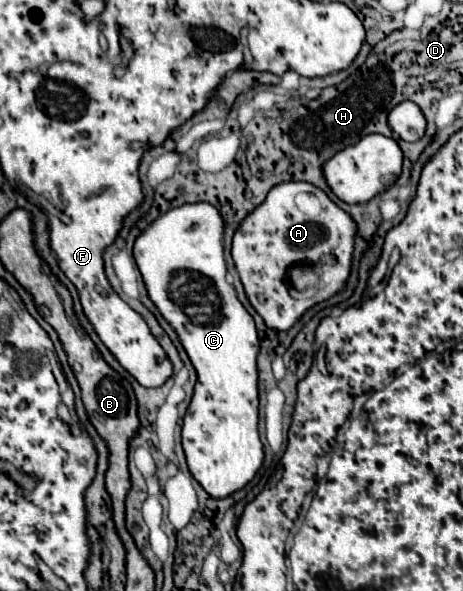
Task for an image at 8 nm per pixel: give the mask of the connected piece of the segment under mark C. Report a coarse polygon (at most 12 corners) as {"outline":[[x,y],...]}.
{"outline":[[209,202],[137,240],[195,370],[189,472],[213,498],[263,464],[253,316]]}

